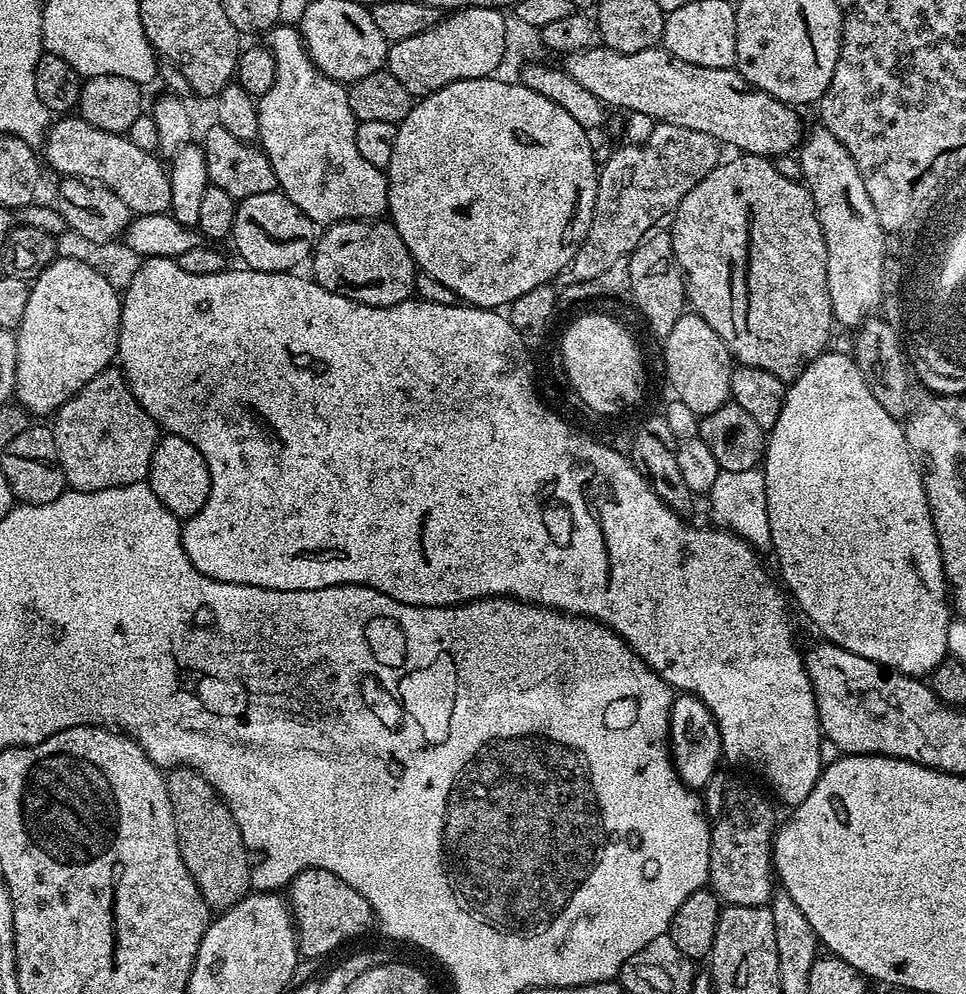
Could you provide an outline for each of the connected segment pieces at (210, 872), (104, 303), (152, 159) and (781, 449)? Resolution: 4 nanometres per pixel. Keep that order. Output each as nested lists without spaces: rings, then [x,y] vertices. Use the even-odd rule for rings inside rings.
[[[171,769],[166,779],[170,806],[174,810],[178,846],[182,862],[186,862],[186,870],[190,870],[190,878],[194,878],[209,909],[223,910],[234,906],[250,892],[250,857],[242,842],[238,822],[234,822],[230,810],[224,805],[214,786],[194,769]]]
[[[60,256],[53,264],[46,266],[46,270],[42,270],[42,274],[37,280],[31,281],[30,298],[26,302],[26,314],[22,314],[22,322],[18,331],[15,333],[16,338],[16,386],[14,389],[15,403],[21,408],[27,410],[33,417],[44,418],[47,414],[55,413],[70,399],[71,396],[77,396],[82,390],[82,386],[86,386],[86,382],[90,382],[90,378],[94,378],[94,374],[98,374],[103,368],[109,367],[117,359],[118,349],[120,346],[120,305],[122,303],[121,293],[117,288],[111,285],[95,268],[91,268],[85,260],[75,260],[69,256]]]
[[[79,114],[61,115],[49,127],[42,145],[42,156],[47,167],[61,177],[77,177],[110,189],[126,202],[132,214],[145,216],[170,209],[170,182],[165,165],[163,168],[153,153],[138,150],[127,135],[98,130]]]
[[[825,350],[802,370],[800,377],[787,385],[784,394],[782,414],[778,422],[767,433],[766,447],[762,461],[762,471],[766,484],[766,507],[769,510],[771,551],[776,551],[780,563],[779,579],[790,593],[791,599],[808,615],[808,620],[821,632],[830,644],[850,650],[850,654],[862,654],[870,662],[880,665],[890,672],[900,672],[903,676],[924,678],[931,674],[949,655],[947,648],[947,628],[950,621],[950,585],[944,578],[944,563],[940,553],[940,543],[934,530],[932,511],[926,498],[920,470],[908,448],[901,421],[886,414],[874,398],[862,370],[851,355],[844,352]]]

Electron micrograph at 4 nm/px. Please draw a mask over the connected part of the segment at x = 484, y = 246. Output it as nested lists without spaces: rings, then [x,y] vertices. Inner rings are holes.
[[[485,78],[483,80],[459,80],[442,90],[417,99],[413,103],[410,114],[396,129],[394,138],[394,154],[390,157],[390,166],[386,170],[388,177],[388,210],[390,223],[396,227],[402,242],[406,242],[406,250],[416,260],[419,271],[454,292],[465,305],[473,308],[500,310],[512,304],[526,290],[534,290],[534,286],[552,284],[560,273],[568,267],[568,263],[576,257],[576,251],[590,230],[590,222],[594,214],[596,201],[596,182],[598,179],[598,160],[592,153],[592,144],[588,141],[589,133],[570,114],[550,98],[542,98],[525,84],[508,80]]]

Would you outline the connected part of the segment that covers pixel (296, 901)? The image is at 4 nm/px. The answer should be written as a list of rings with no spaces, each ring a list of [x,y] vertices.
[[[307,868],[299,872],[292,879],[292,883],[286,889],[286,899],[288,907],[292,909],[292,922],[296,925],[296,946],[301,957],[324,958],[327,952],[332,952],[343,940],[352,940],[355,936],[360,936],[368,927],[373,927],[374,913],[370,902],[358,894],[342,878],[330,874],[330,870],[321,868]]]

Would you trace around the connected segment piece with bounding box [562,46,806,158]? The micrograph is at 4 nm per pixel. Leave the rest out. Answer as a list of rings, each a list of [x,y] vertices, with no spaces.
[[[663,46],[638,50],[634,54],[615,52],[613,48],[599,47],[581,52],[570,52],[563,57],[564,71],[579,82],[585,90],[590,90],[594,98],[598,98],[606,106],[612,104],[616,108],[628,108],[629,113],[646,114],[653,122],[686,126],[686,130],[698,130],[702,134],[710,134],[721,145],[736,148],[737,153],[750,156],[766,156],[775,158],[795,153],[799,149],[806,128],[800,125],[800,116],[791,104],[784,104],[768,93],[760,92],[746,78],[740,76],[735,67],[711,68],[710,66],[694,66],[690,62],[682,62],[674,58]]]

